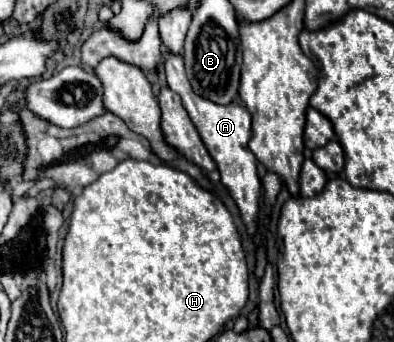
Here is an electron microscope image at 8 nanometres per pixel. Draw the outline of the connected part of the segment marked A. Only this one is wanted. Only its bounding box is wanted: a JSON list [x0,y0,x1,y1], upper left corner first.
[165,54,261,232]

